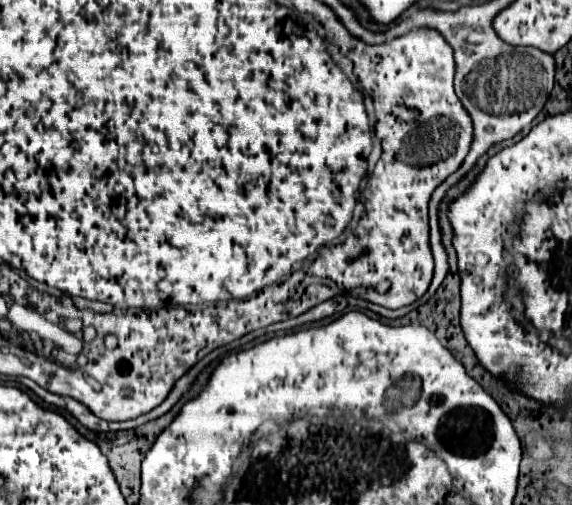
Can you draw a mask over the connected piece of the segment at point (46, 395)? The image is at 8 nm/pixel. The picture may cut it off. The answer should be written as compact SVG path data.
M16 377L16 381L18 383L22 383L22 385L26 385L28 389L32 389L40 399L44 399L46 403L50 403L50 405L54 405L54 407L62 407L62 409L68 409L82 425L86 425L88 429L92 429L92 431L100 431L100 419L86 407L86 405L82 405L80 401L76 401L76 399L72 399L72 397L60 397L60 395L54 395L54 393L50 393L50 391L46 391L46 389L42 389L40 385L36 385L34 381L30 381L30 379L24 379L24 377Z

